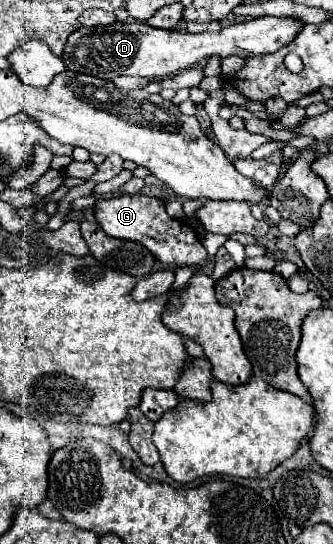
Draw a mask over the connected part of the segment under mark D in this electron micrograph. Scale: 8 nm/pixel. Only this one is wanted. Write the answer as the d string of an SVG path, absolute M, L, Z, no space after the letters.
M261 16L261 18L253 18L253 20L245 20L233 26L223 28L217 34L189 34L185 30L159 30L153 26L147 26L145 22L115 22L111 26L103 26L103 28L79 28L75 30L69 38L67 44L63 48L61 60L65 62L65 66L73 72L79 74L91 74L95 78L101 80L113 80L117 76L143 76L143 78L165 78L165 76L173 76L185 68L191 68L193 64L209 58L209 56L231 56L237 54L241 58L247 56L257 56L257 54L269 54L275 52L283 46L287 46L295 34L299 34L299 30L303 28L305 22L295 22L295 18L273 18L273 16Z

